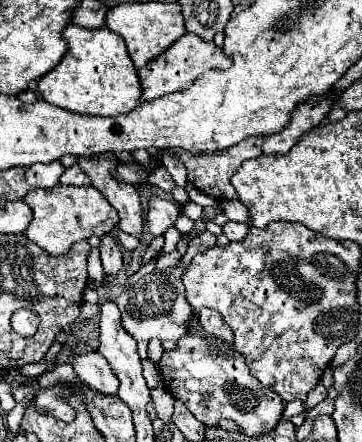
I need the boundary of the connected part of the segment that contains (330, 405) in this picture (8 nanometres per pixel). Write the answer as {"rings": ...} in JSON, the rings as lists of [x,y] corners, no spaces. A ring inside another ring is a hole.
{"rings":[[[326,397],[322,403],[318,403],[314,409],[308,411],[308,417],[310,419],[318,419],[320,415],[332,415],[332,413],[334,413],[334,401]]]}

